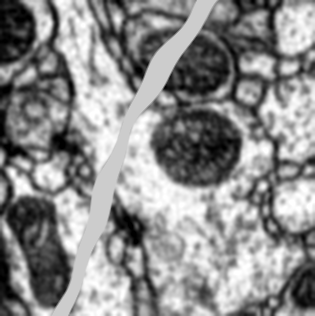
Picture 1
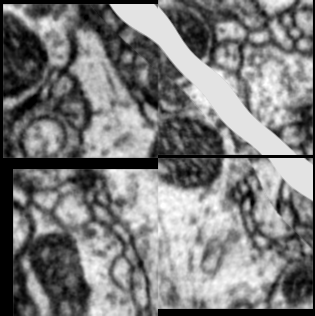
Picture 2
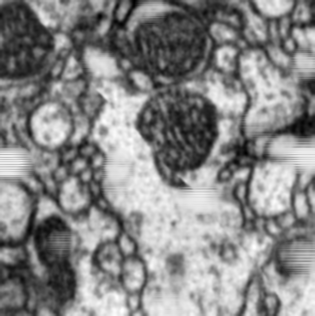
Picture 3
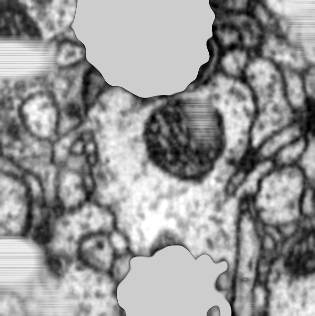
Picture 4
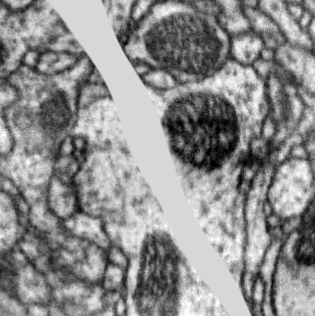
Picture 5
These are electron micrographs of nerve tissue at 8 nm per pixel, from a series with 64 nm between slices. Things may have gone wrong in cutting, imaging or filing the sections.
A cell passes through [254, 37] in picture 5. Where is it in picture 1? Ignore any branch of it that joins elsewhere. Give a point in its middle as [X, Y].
[248, 92]

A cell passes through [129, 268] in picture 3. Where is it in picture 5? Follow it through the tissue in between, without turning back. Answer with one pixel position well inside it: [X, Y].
[115, 276]

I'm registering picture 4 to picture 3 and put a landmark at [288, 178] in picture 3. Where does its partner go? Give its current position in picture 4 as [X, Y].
[296, 188]

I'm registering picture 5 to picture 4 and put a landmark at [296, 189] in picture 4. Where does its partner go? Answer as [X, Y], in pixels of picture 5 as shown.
[310, 182]

